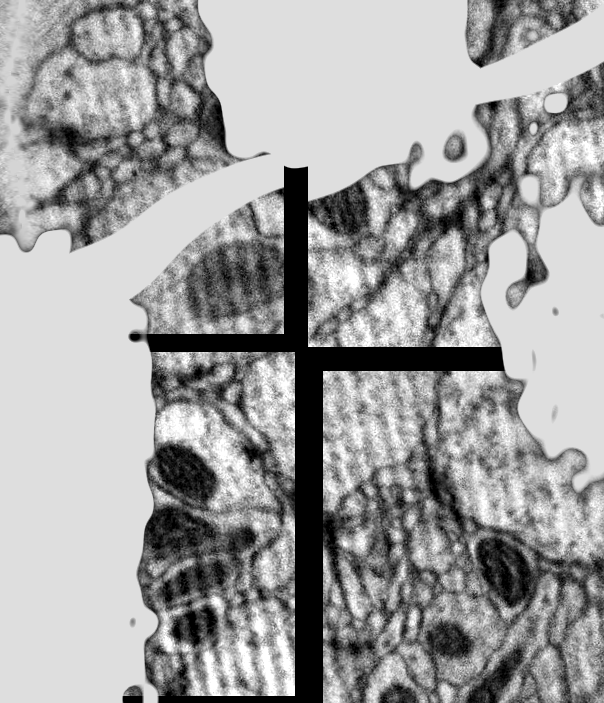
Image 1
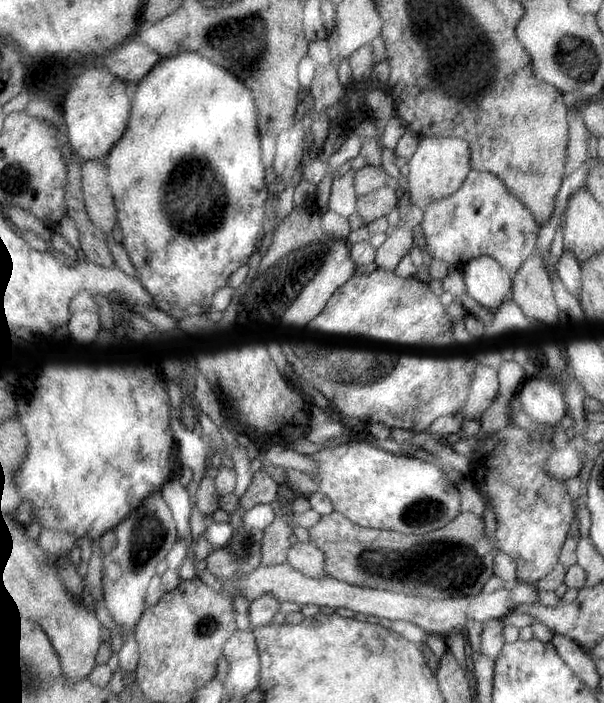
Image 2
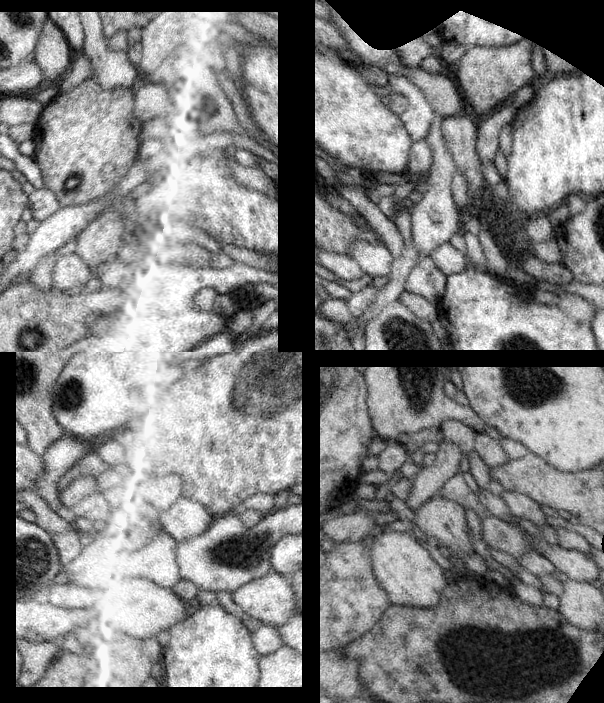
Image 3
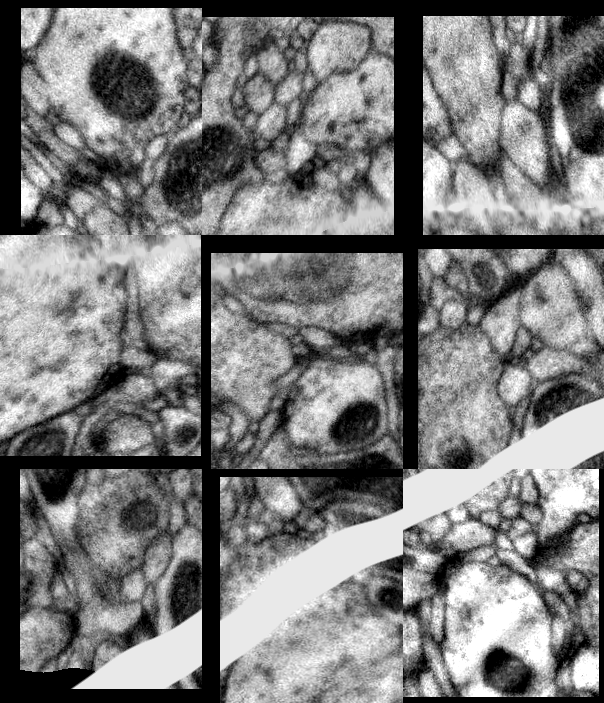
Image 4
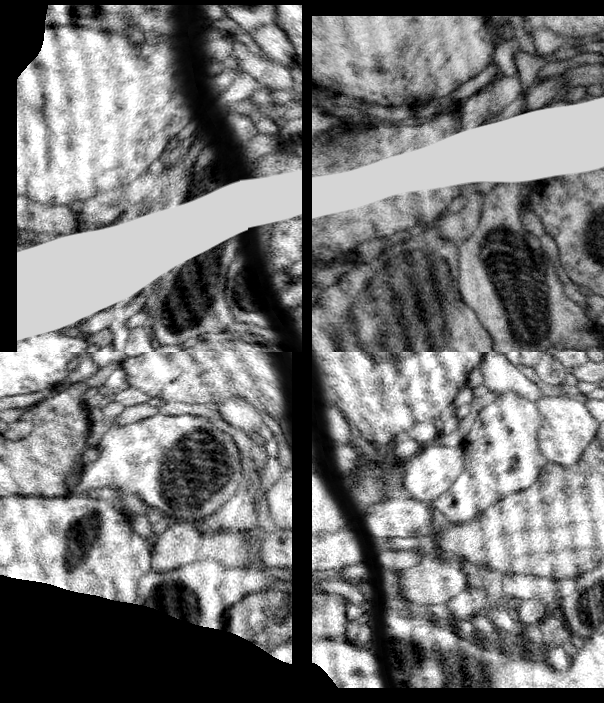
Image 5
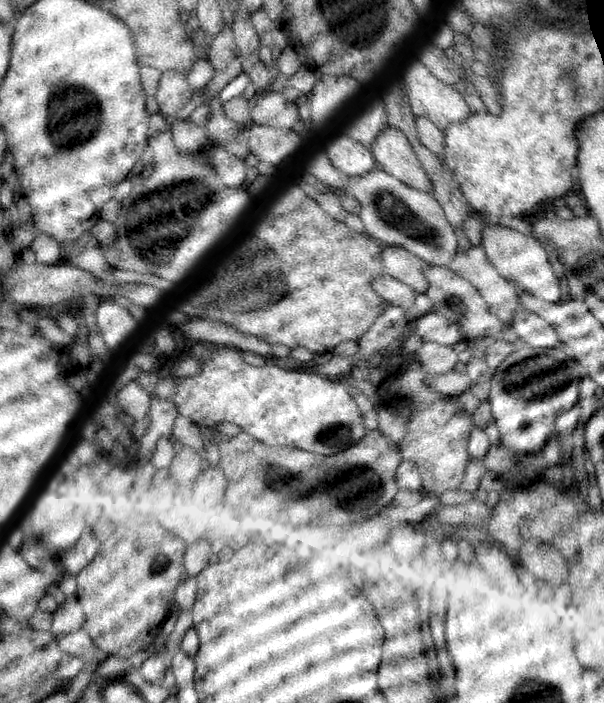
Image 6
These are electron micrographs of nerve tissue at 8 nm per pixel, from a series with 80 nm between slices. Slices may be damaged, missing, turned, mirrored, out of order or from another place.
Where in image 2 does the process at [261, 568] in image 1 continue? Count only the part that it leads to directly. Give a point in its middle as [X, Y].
[308, 558]

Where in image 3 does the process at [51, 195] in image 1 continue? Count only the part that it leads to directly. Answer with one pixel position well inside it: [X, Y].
[288, 555]

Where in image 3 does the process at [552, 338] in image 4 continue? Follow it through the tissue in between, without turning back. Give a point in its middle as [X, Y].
[157, 563]

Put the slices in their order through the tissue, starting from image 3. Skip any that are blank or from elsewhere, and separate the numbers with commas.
3, 6, 2, 5, 4, 1

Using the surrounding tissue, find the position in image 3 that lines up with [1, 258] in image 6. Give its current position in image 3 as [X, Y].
[471, 215]

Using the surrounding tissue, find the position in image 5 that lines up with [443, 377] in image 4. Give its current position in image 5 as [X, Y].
[257, 354]

